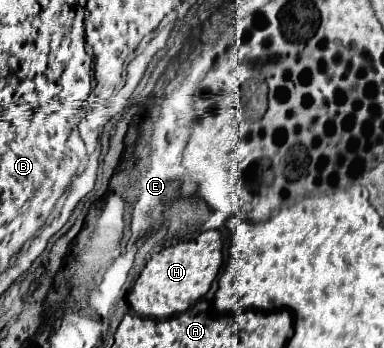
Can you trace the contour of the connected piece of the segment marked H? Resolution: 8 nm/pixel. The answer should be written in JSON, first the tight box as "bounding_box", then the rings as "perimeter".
{"bounding_box":[128,231,222,319],"perimeter":[[[204,231],[196,241],[184,241],[154,253],[140,271],[128,303],[135,313],[152,319],[172,317],[190,309],[202,295],[208,293],[212,281],[222,267],[222,237],[218,231]]]}

